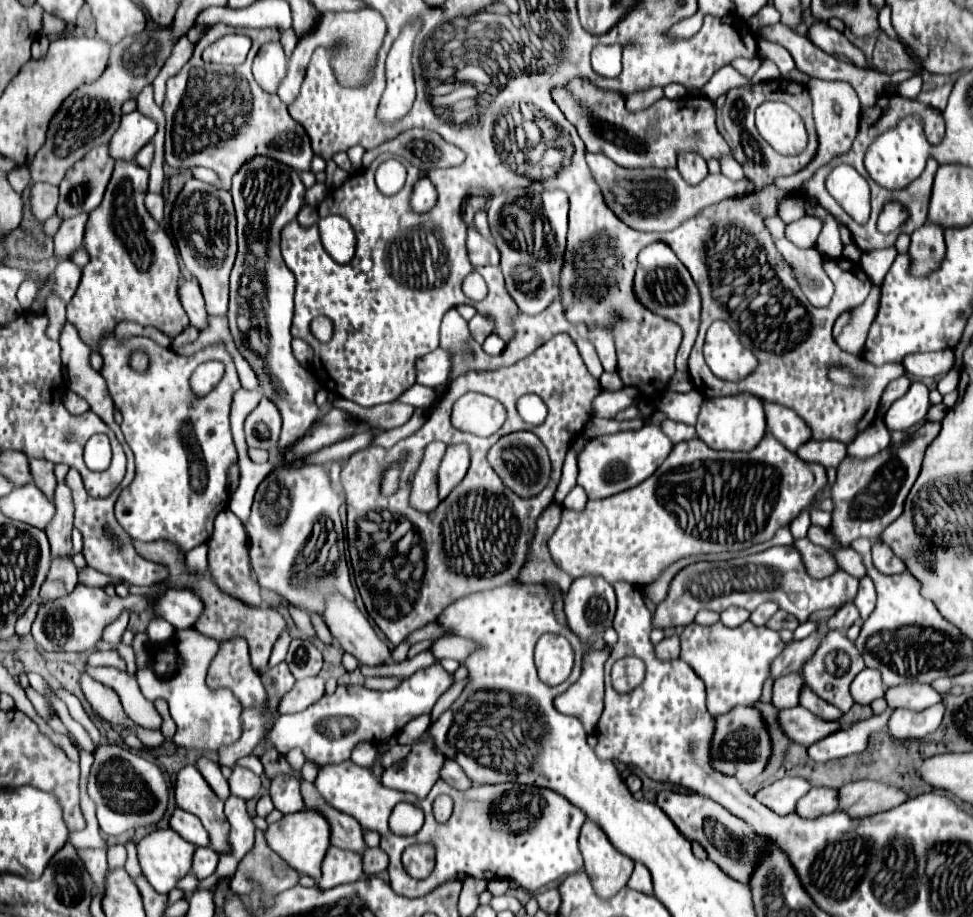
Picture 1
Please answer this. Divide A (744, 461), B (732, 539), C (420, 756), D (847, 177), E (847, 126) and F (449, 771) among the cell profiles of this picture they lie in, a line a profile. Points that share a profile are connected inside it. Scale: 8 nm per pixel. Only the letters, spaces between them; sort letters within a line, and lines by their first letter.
A B
C
D
E
F

